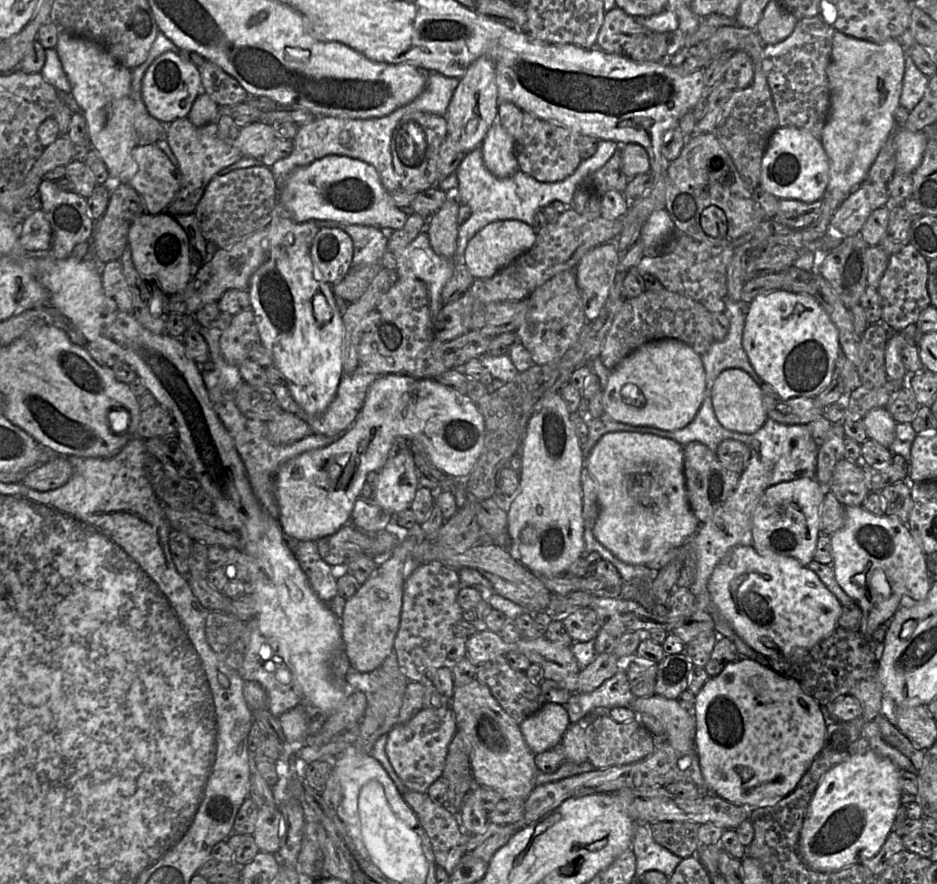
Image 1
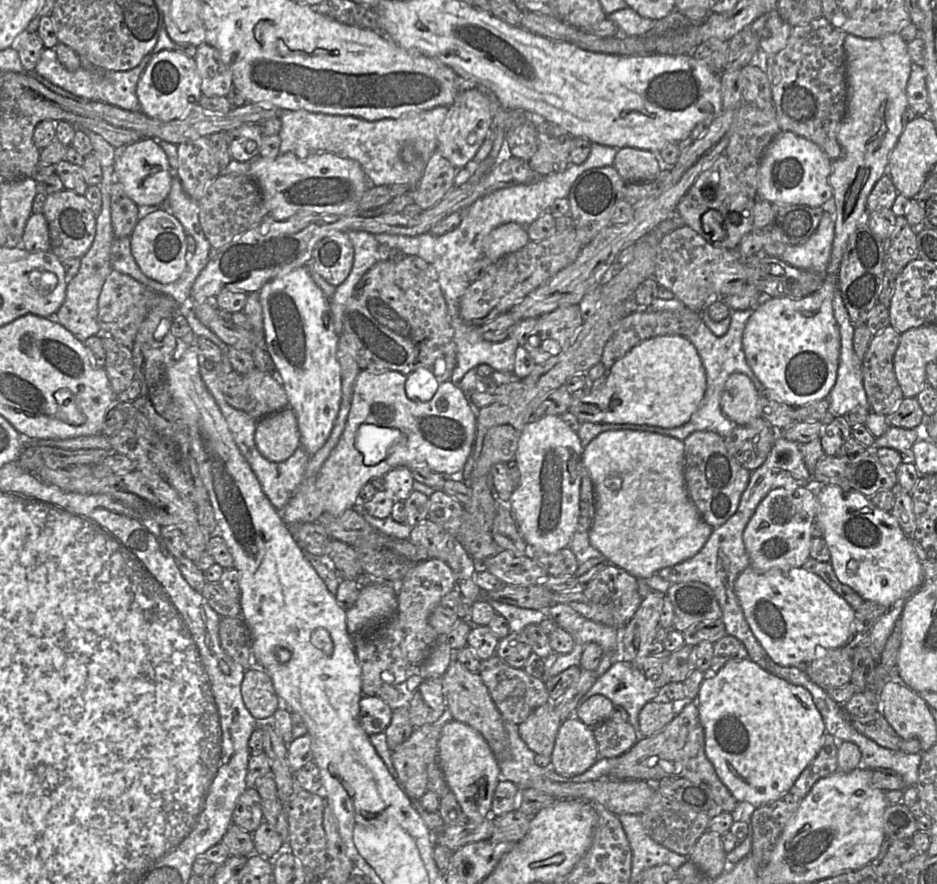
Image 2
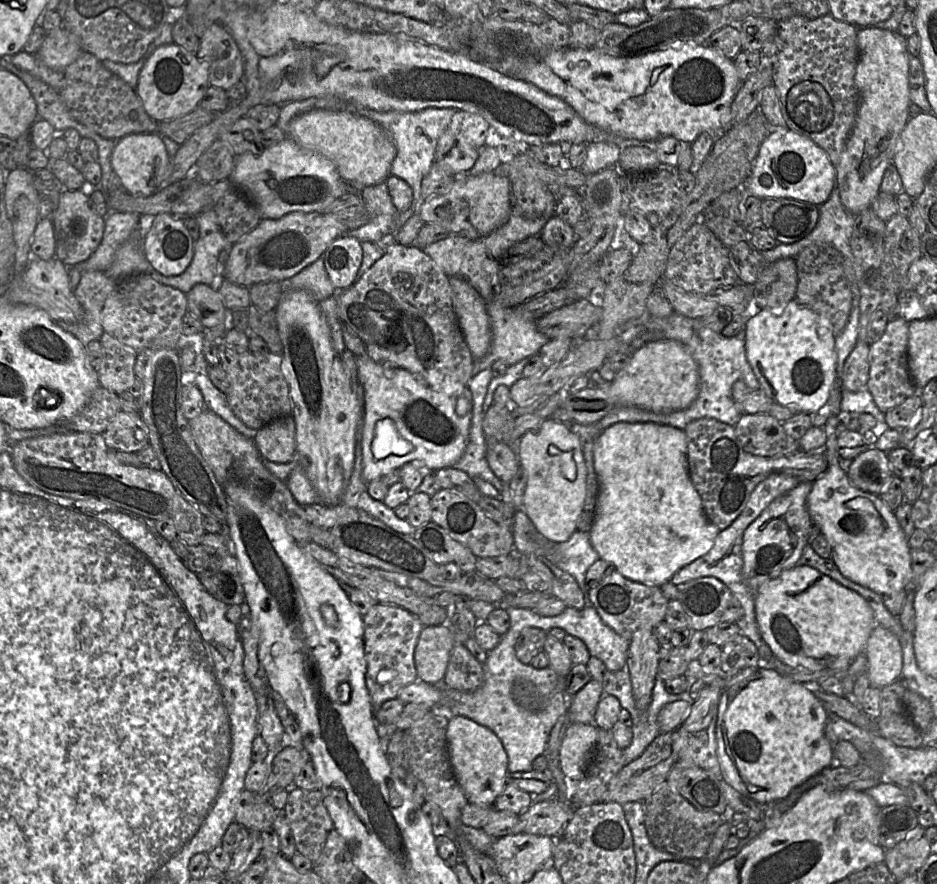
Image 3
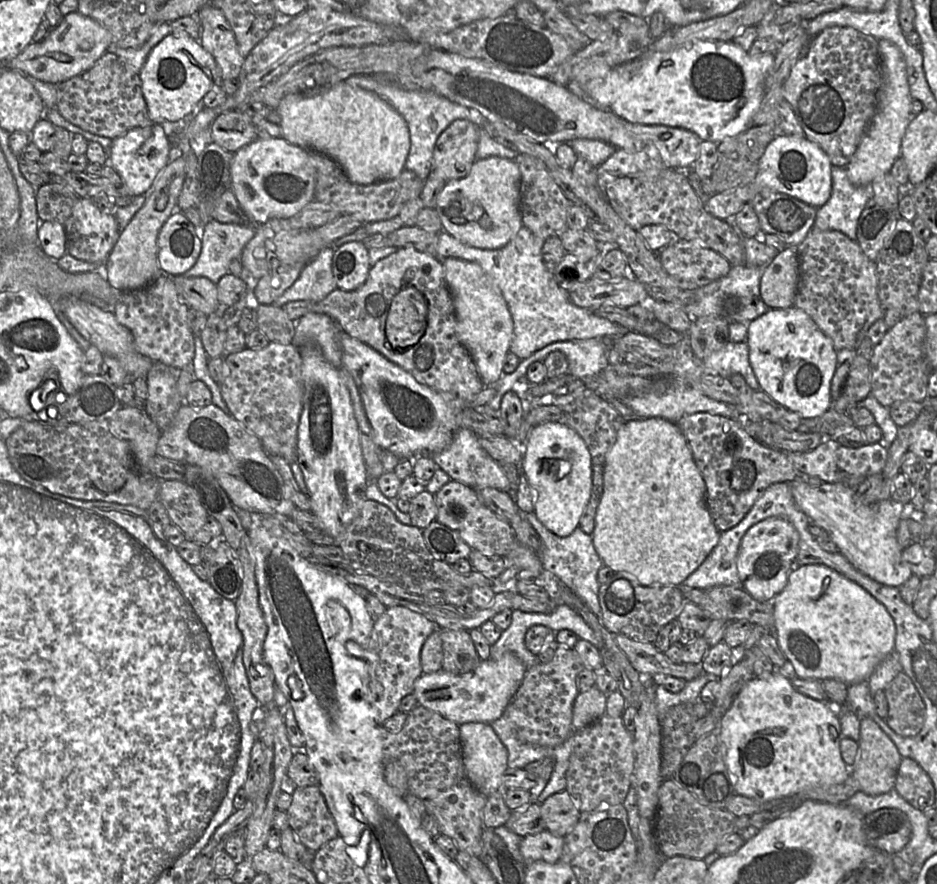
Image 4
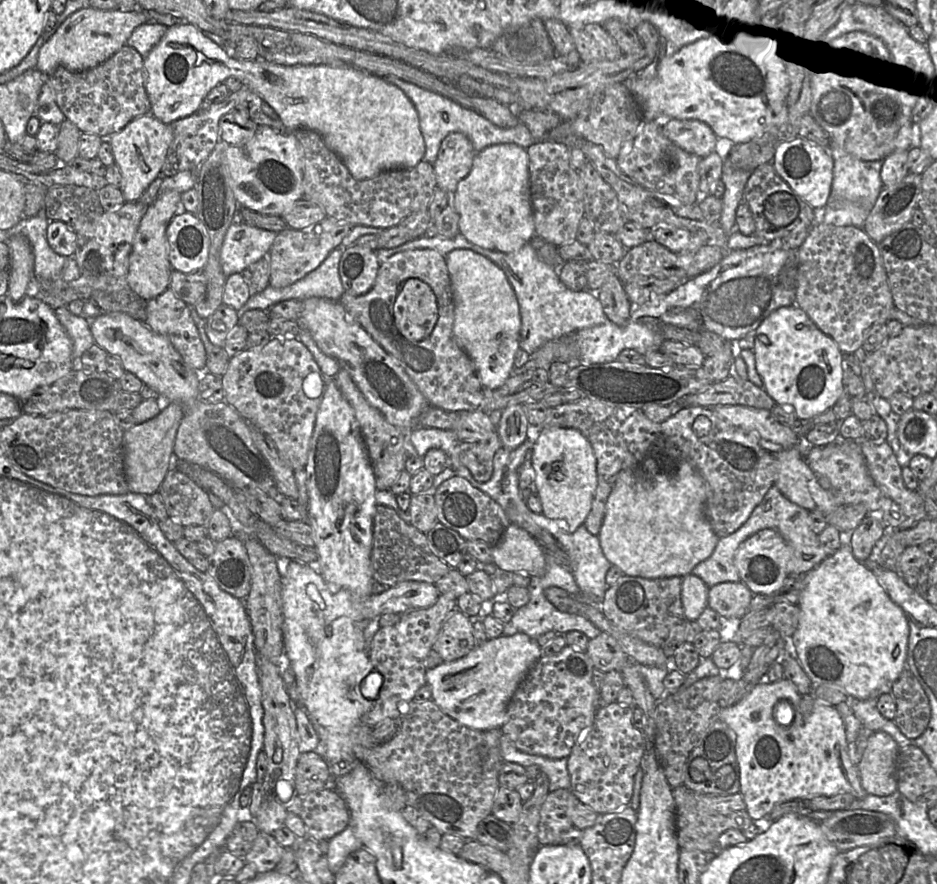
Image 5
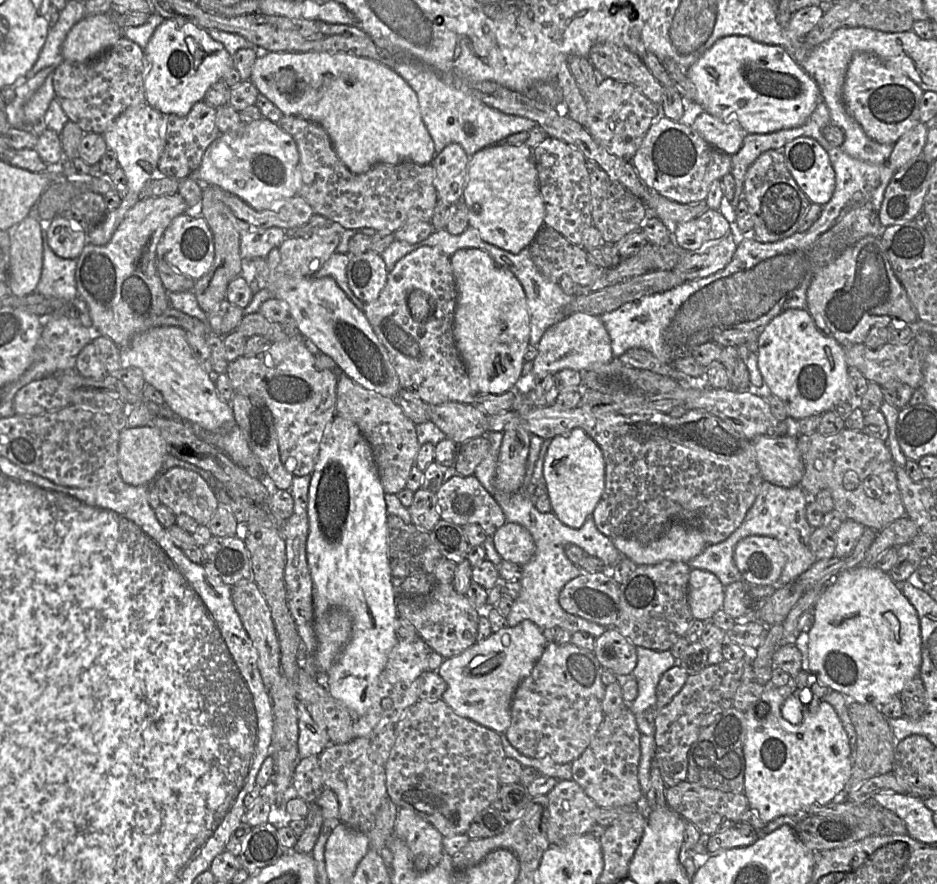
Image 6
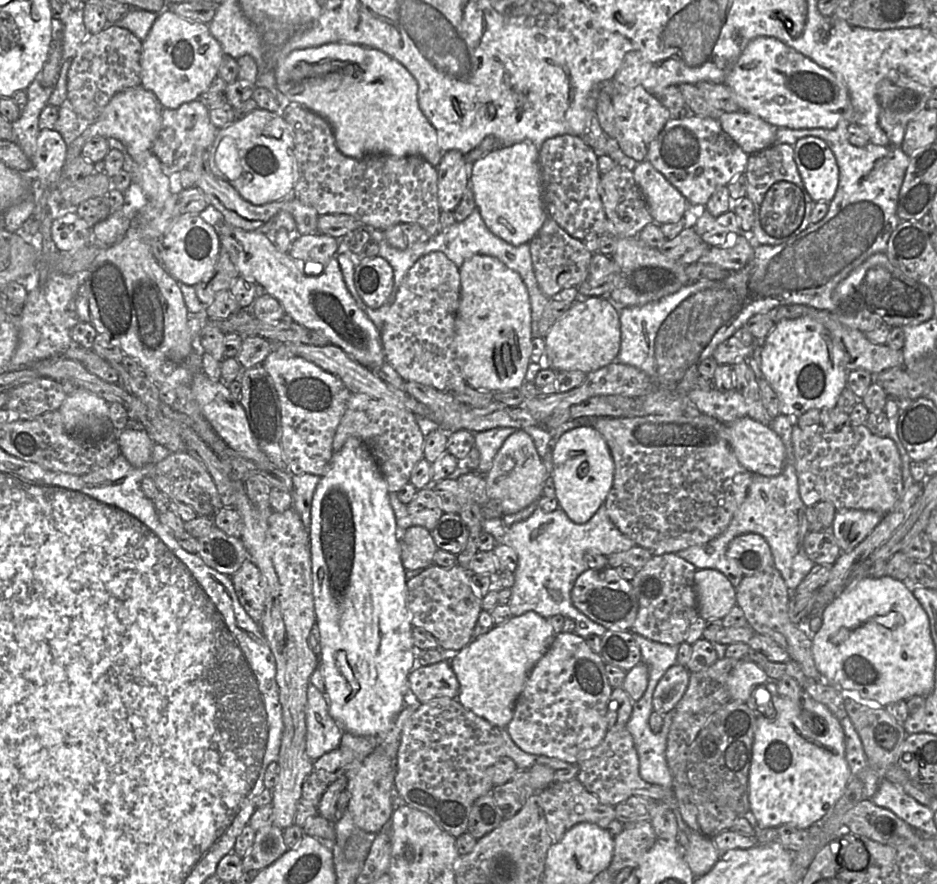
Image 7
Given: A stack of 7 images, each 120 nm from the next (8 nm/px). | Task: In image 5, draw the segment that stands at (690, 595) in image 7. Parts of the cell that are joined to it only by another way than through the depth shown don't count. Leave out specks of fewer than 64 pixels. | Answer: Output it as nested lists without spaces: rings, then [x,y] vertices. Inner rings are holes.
[[[621,576],[607,587],[600,609],[621,631],[646,643],[661,647],[671,628],[686,619],[681,599],[683,577],[648,579]]]

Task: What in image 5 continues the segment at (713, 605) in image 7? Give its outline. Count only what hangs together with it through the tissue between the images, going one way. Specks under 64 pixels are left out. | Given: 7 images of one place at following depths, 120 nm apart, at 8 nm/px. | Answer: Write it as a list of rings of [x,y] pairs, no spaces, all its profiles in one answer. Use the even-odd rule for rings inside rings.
[[[693,573],[683,577],[681,599],[688,621],[696,621],[708,607],[709,589],[710,587]]]

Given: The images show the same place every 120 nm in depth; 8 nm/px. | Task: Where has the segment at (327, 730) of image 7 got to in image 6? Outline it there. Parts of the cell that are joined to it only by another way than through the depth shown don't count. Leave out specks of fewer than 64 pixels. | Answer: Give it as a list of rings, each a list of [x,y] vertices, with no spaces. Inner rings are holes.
[[[298,703],[297,707],[299,738],[298,748],[300,758],[320,755],[330,744],[327,732],[311,717],[305,706]]]

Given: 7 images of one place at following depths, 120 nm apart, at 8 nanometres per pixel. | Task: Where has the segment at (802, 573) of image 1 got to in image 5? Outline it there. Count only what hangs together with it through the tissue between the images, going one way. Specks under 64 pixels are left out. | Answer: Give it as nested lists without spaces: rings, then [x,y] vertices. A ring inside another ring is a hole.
[[[852,532],[840,533],[840,548],[834,554],[827,557],[818,566],[803,575],[804,588],[802,589],[800,601],[798,603],[800,608],[800,620],[792,638],[797,651],[797,659],[813,685],[829,684],[842,689],[851,698],[859,700],[875,700],[880,695],[891,692],[892,684],[906,668],[910,630],[908,620],[903,610],[891,600],[889,595],[879,584],[874,573],[866,565],[858,561],[853,555],[850,544],[851,534]]]

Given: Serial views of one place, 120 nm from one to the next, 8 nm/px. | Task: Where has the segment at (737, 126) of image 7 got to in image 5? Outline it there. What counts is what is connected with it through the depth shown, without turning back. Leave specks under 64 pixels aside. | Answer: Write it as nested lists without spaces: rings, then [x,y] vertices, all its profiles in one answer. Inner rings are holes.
[[[672,118],[661,124],[667,138],[688,153],[704,158],[717,149],[720,139],[705,122]]]

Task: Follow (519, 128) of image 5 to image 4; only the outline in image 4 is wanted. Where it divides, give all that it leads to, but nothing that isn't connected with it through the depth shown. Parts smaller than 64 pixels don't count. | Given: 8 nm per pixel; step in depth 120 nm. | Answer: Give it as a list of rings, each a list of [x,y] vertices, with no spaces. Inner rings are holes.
[[[352,75],[346,79],[352,86],[371,91],[387,101],[405,120],[410,135],[410,150],[405,162],[405,169],[417,174],[422,180],[427,179],[433,170],[433,151],[440,134],[454,121],[466,119],[480,128],[480,139],[476,151],[476,160],[496,156],[513,160],[518,153],[492,139],[484,129],[485,118],[475,109],[454,103],[436,93],[406,88],[379,78],[377,75]]]

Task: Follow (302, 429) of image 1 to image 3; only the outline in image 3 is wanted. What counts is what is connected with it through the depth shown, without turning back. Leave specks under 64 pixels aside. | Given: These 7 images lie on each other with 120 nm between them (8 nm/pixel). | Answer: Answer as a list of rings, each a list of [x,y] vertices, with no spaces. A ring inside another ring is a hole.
[[[293,416],[272,420],[256,430],[253,440],[264,461],[289,462],[296,456],[296,426]]]

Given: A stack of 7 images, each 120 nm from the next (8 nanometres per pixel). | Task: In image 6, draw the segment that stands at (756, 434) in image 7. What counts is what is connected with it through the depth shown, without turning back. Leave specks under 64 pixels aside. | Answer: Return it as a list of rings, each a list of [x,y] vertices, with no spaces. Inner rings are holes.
[[[759,436],[752,441],[757,465],[764,481],[790,488],[799,485],[804,465],[797,445],[797,437]]]

